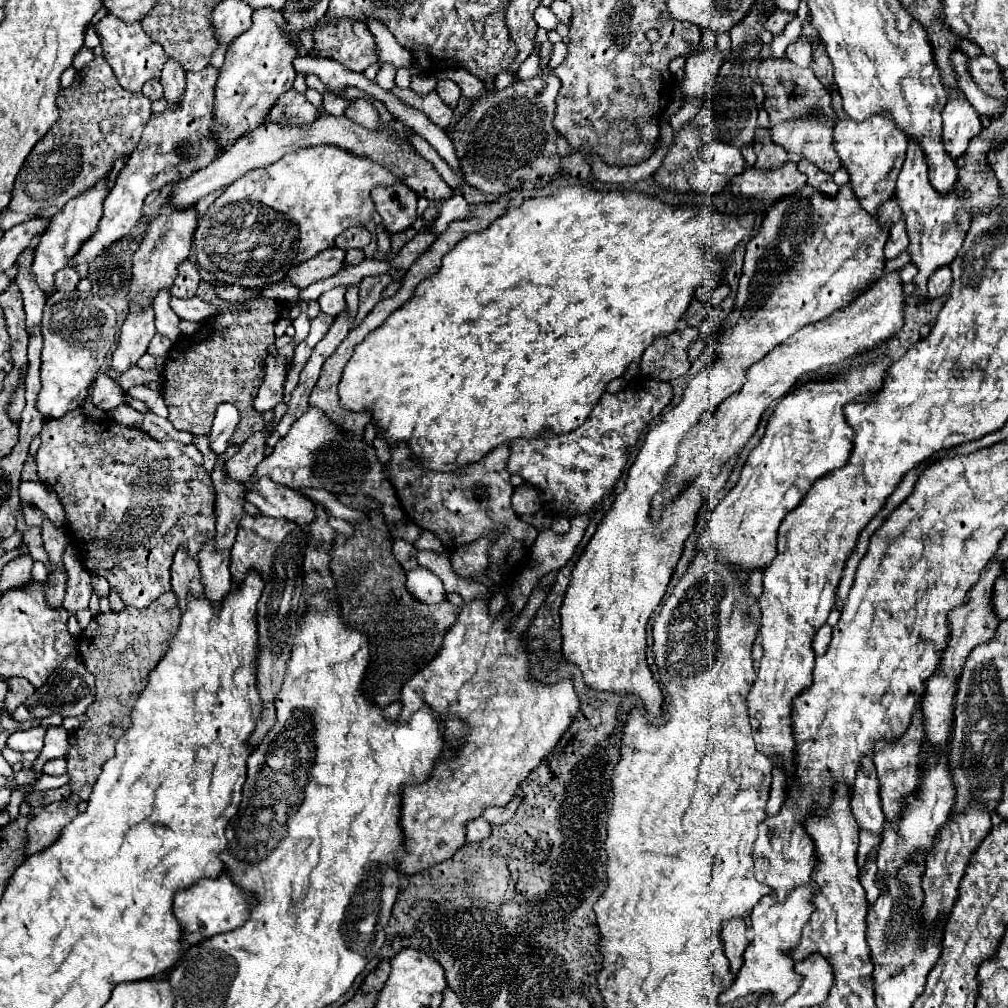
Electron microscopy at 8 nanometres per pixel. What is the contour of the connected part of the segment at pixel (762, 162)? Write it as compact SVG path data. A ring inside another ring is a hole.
M757 130L753 150L757 154L757 168L777 168L777 164L789 162L789 154L771 142L769 130Z

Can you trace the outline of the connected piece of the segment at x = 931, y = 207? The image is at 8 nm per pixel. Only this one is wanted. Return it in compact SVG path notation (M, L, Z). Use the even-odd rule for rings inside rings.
M909 142L907 158L905 158L901 174L897 178L895 198L899 200L905 228L907 228L907 236L909 236L907 252L911 254L911 262L917 266L917 276L913 278L915 296L919 298L919 304L923 304L927 298L929 276L939 266L947 266L953 262L953 258L955 258L955 254L957 254L959 246L963 244L963 238L969 230L967 214L961 212L963 198L959 198L957 192L947 194L947 198L939 198L939 194L935 194L935 188L931 186L931 182L927 178L927 164L923 162L923 152L919 152L919 146L915 146L915 142Z

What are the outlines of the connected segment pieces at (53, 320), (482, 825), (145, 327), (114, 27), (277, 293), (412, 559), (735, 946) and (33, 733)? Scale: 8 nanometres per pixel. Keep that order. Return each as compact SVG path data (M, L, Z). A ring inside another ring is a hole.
M55 292L47 298L43 320L43 354L41 354L41 392L37 410L45 420L61 418L79 408L97 378L107 352L115 342L115 312L99 296L91 292Z
M483 818L467 822L467 842L479 842L489 834L491 834L491 826L489 822L483 822Z
M131 302L129 308L131 308L129 316L121 326L117 350L113 352L113 358L111 358L111 368L119 374L137 364L137 360L147 352L151 338L155 336L153 310L145 308L141 312L141 306L135 302Z
M105 16L95 24L95 32L101 40L101 48L103 48L103 56L109 62L109 66L113 68L119 84L129 90L129 92L141 92L143 84L147 80L155 80L161 78L161 70L167 62L167 54L165 50L151 42L147 38L147 34L141 28L141 22L137 24L125 24L123 20L115 18L115 16Z
M281 280L281 282L275 282L269 288L265 288L263 296L275 298L275 300L281 300L281 302L287 302L287 304L295 304L299 300L299 288Z
M395 540L391 550L393 550L397 562L401 564L401 568L403 568L405 572L419 566L419 564L417 564L417 550L413 548L413 544L409 544L409 542L405 542L405 540Z
M731 918L729 922L723 924L721 928L721 938L723 938L723 950L727 960L731 962L731 970L733 974L739 972L741 964L743 964L743 952L747 948L745 940L747 940L747 930L745 930L745 920L743 918Z
M37 726L37 728L31 728L31 730L23 730L23 732L11 734L7 744L13 750L19 750L19 752L29 752L29 750L31 752L41 752L43 736L45 736L45 728Z

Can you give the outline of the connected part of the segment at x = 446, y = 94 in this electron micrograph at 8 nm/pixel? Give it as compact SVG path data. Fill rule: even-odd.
M439 80L435 92L441 96L441 100L443 100L451 110L457 106L457 100L459 100L459 96L461 96L459 86L457 86L455 82L451 82L451 80Z

